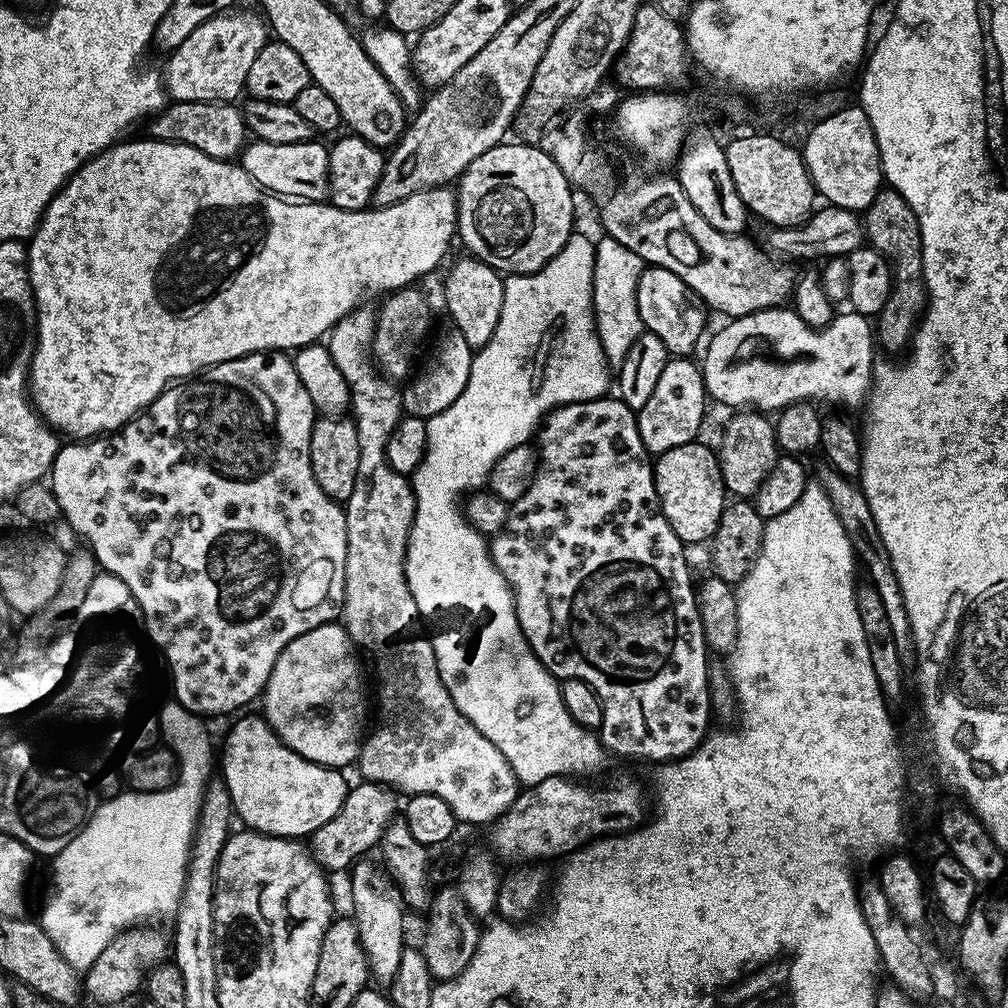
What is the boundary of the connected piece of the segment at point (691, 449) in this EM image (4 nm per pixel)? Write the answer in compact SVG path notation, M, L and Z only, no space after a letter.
M701 442L686 446L674 446L674 450L659 453L654 460L656 493L660 509L670 522L674 534L686 546L711 541L718 530L722 510L726 503L724 475L720 469L720 457Z

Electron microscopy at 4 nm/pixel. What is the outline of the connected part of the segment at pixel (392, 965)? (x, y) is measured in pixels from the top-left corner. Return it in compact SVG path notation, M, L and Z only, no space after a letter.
M368 858L359 859L350 869L352 875L352 908L356 925L360 927L360 941L368 958L373 977L391 985L394 974L398 974L398 962L406 947L404 941L404 912L406 905L396 887L395 880L379 863L371 864Z

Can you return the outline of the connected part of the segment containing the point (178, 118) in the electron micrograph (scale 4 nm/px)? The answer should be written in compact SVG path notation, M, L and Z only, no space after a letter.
M218 101L168 102L151 117L147 135L154 140L165 140L167 144L194 146L194 150L202 150L202 154L215 160L232 160L243 153L250 136L244 113L236 107L235 103Z

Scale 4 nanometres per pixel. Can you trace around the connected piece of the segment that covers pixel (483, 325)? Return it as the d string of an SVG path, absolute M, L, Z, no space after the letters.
M475 258L460 260L448 272L448 277L444 280L444 304L448 307L448 316L456 323L456 328L460 331L463 347L469 350L479 350L494 338L494 330L498 327L498 318L502 318L502 302L504 301L505 277L501 273L495 272L486 262Z

